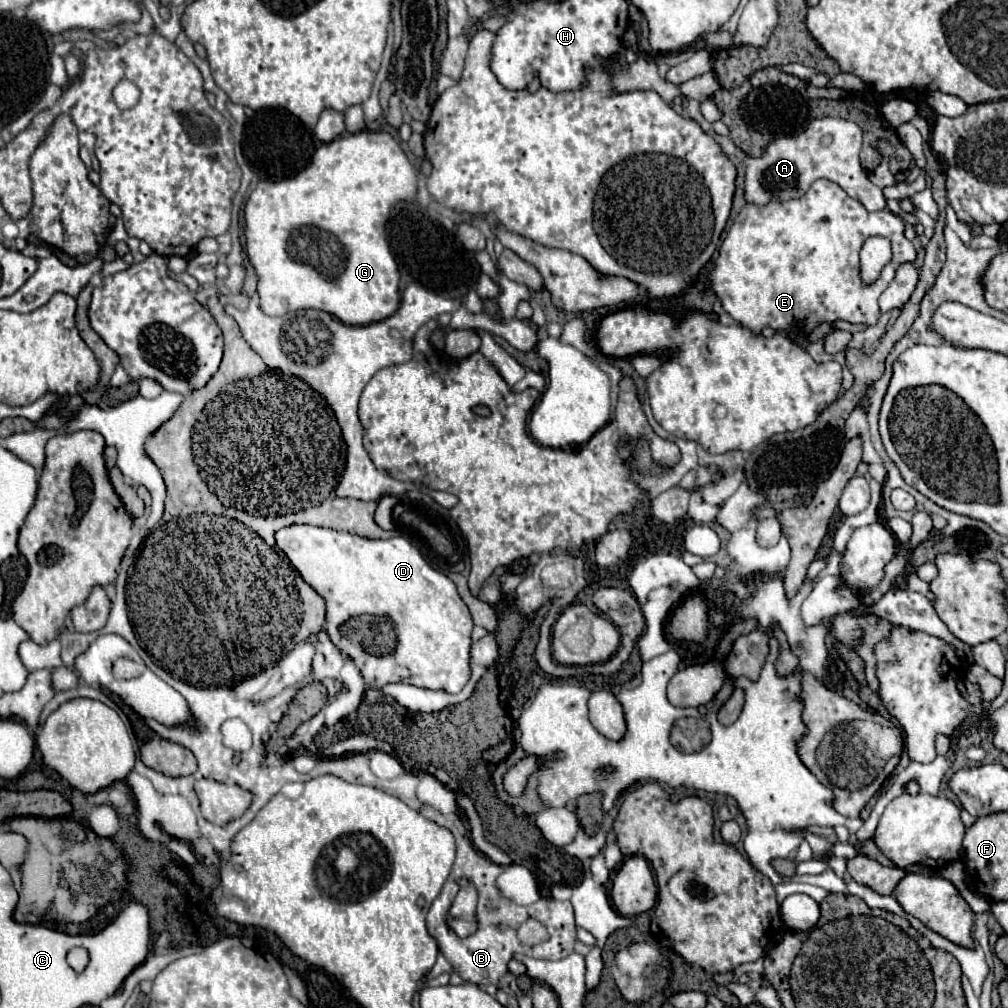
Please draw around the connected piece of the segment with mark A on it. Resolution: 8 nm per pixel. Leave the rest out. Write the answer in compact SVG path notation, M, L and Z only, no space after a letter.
M816 119L804 133L794 137L778 137L766 149L762 157L746 157L746 201L756 205L766 205L768 201L788 201L802 197L810 185L824 177L838 183L852 199L860 201L868 211L886 209L886 199L882 189L876 187L864 167L860 165L860 147L862 147L862 129L844 119Z

